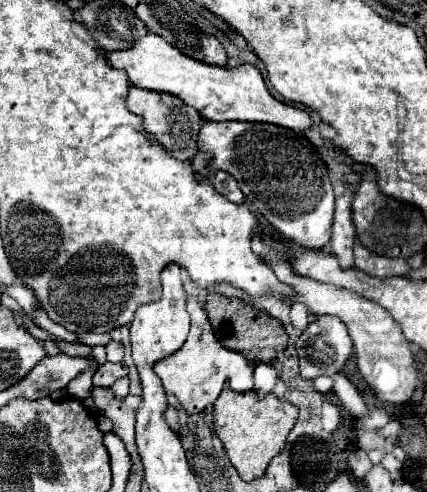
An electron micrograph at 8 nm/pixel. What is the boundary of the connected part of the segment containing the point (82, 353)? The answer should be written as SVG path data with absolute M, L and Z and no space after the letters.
M58 341L58 345L60 345L60 351L70 357L92 357L92 349L86 345L74 345L66 341Z

